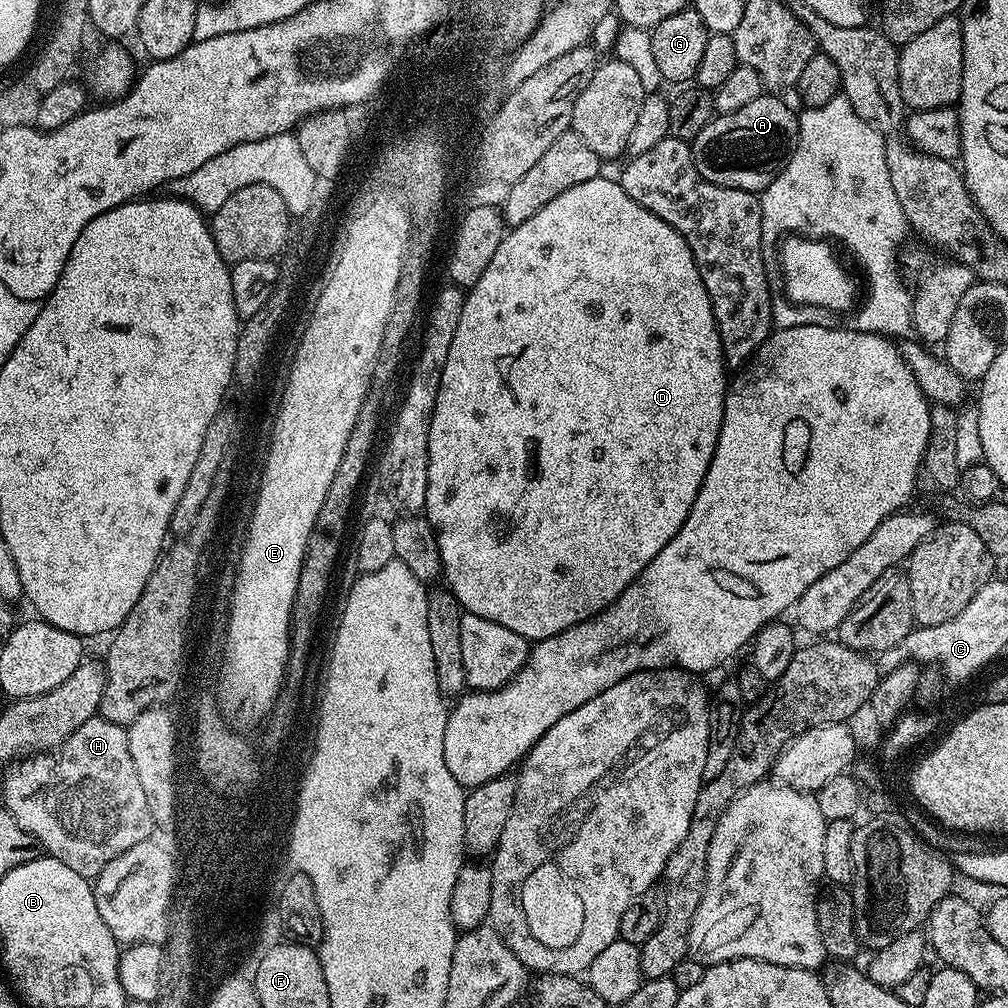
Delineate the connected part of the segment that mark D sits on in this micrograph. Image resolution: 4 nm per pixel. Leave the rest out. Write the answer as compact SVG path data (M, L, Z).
M607 175L595 176L590 182L582 182L582 186L570 186L566 194L558 194L554 202L546 202L534 218L522 222L522 226L505 231L498 250L494 250L494 258L490 258L490 266L482 273L482 278L472 288L467 289L462 306L462 318L458 318L458 330L454 330L454 342L450 342L450 354L446 354L446 366L442 366L442 382L438 386L438 402L434 402L434 414L430 418L430 446L428 447L428 481L426 482L426 502L422 509L428 525L434 530L438 550L442 554L444 570L443 579L447 587L455 594L460 607L475 616L490 618L490 622L498 622L498 626L506 626L506 630L514 630L514 634L522 634L529 642L545 640L554 634L562 634L562 630L572 628L576 624L597 616L611 604L650 566L654 558L658 558L658 550L682 530L682 522L690 514L694 506L694 498L698 498L698 490L706 478L706 470L710 470L710 462L714 458L714 450L718 446L718 434L724 417L724 394L730 387L729 377L724 377L726 365L722 354L722 342L718 334L718 326L714 318L714 310L710 296L706 294L706 286L702 286L702 274L698 274L698 266L690 246L662 218L650 214L615 179L607 180Z

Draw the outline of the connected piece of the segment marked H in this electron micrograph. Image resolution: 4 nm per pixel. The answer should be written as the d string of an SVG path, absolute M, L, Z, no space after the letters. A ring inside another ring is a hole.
M99 714L94 715L86 722L82 722L82 726L78 726L78 730L74 730L74 734L70 734L70 738L66 738L66 742L60 747L52 749L51 752L37 752L31 758L17 759L8 770L9 772L4 776L3 807L14 818L14 822L18 822L18 826L22 826L22 830L34 834L34 838L47 855L53 856L58 862L66 862L66 866L70 866L70 870L74 870L74 874L85 878L94 878L104 869L106 862L114 862L114 858L118 858L118 854L130 850L130 846L138 846L138 842L149 839L153 835L154 821L150 814L150 806L146 804L146 793L142 791L142 781L139 780L138 770L134 767L134 758L130 758L128 730L123 724L105 720Z

